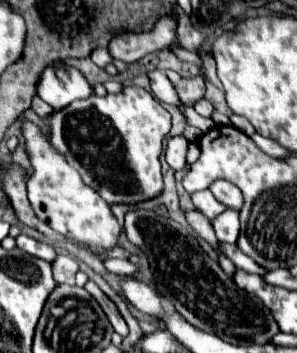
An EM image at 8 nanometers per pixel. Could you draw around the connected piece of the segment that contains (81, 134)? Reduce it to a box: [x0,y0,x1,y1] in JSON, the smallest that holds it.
[50,87,170,205]

